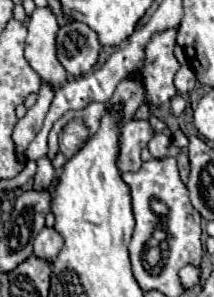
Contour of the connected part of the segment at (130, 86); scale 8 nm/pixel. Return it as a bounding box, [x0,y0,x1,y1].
[111,77,145,121]

